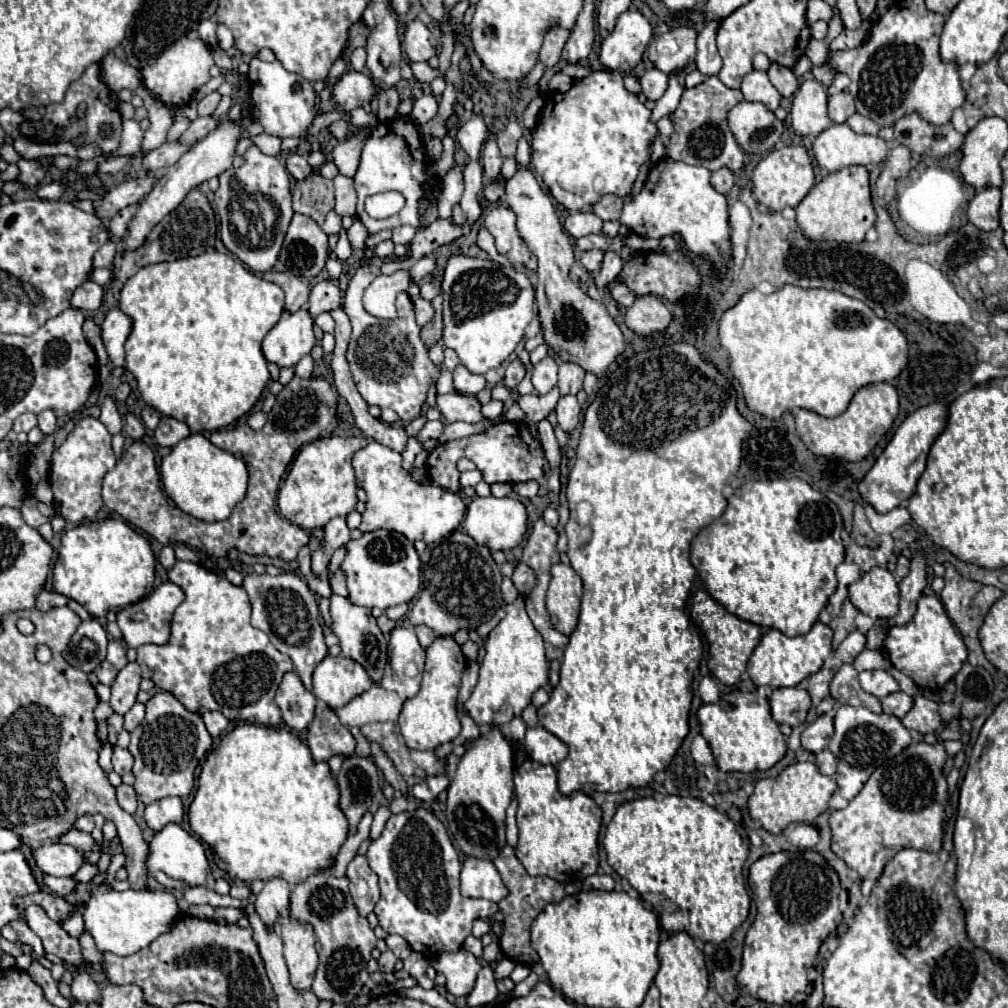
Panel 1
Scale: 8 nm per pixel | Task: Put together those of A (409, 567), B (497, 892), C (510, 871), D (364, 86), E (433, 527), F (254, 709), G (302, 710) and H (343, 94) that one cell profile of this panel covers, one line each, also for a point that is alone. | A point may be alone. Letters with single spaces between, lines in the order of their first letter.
A
B
C
D H
E
F
G

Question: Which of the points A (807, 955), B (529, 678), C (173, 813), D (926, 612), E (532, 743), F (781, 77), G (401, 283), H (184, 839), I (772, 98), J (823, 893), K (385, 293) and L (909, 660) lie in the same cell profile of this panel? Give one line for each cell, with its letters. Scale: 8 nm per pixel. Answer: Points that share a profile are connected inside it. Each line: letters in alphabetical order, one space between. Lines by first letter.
A J
B
C
D L
E
F
G K
H
I

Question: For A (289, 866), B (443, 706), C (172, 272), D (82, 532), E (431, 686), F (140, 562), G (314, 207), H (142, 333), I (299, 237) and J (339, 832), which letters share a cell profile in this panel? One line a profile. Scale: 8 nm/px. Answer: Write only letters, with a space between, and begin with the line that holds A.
A J
B E
C H
D F
G
I

